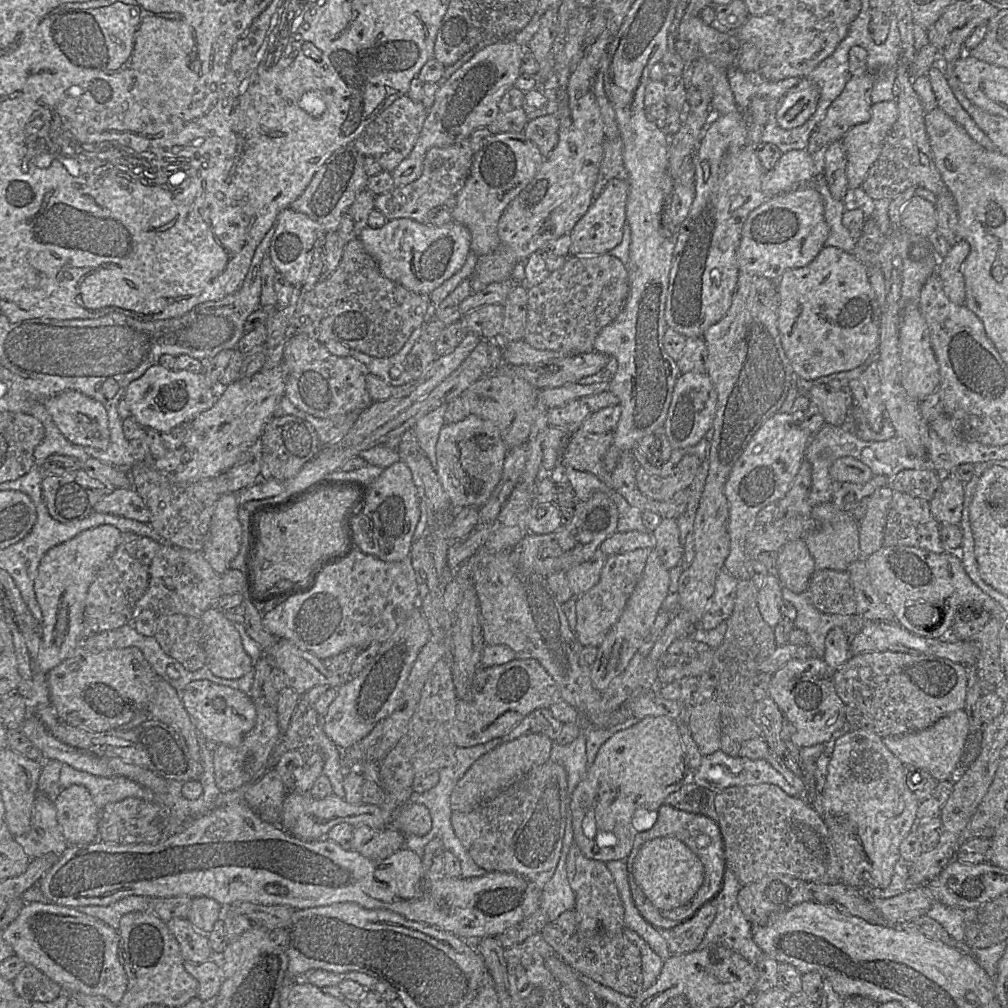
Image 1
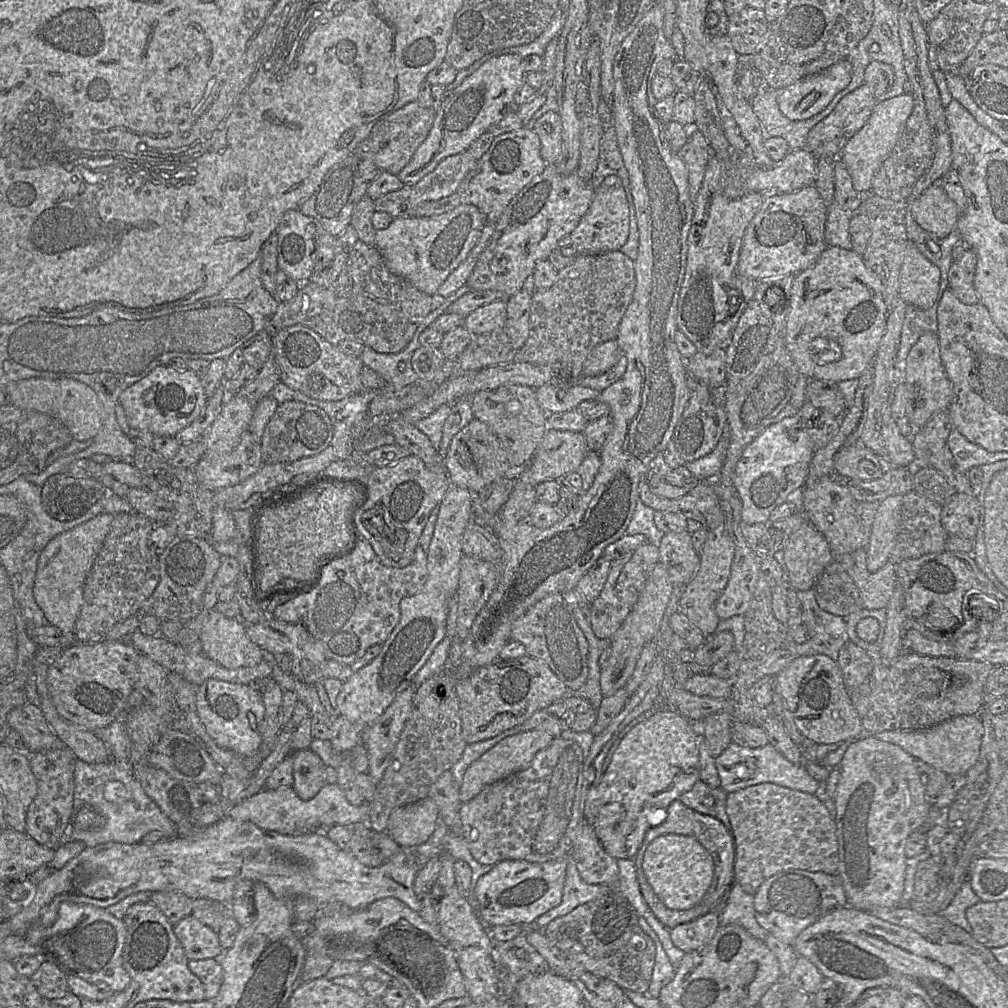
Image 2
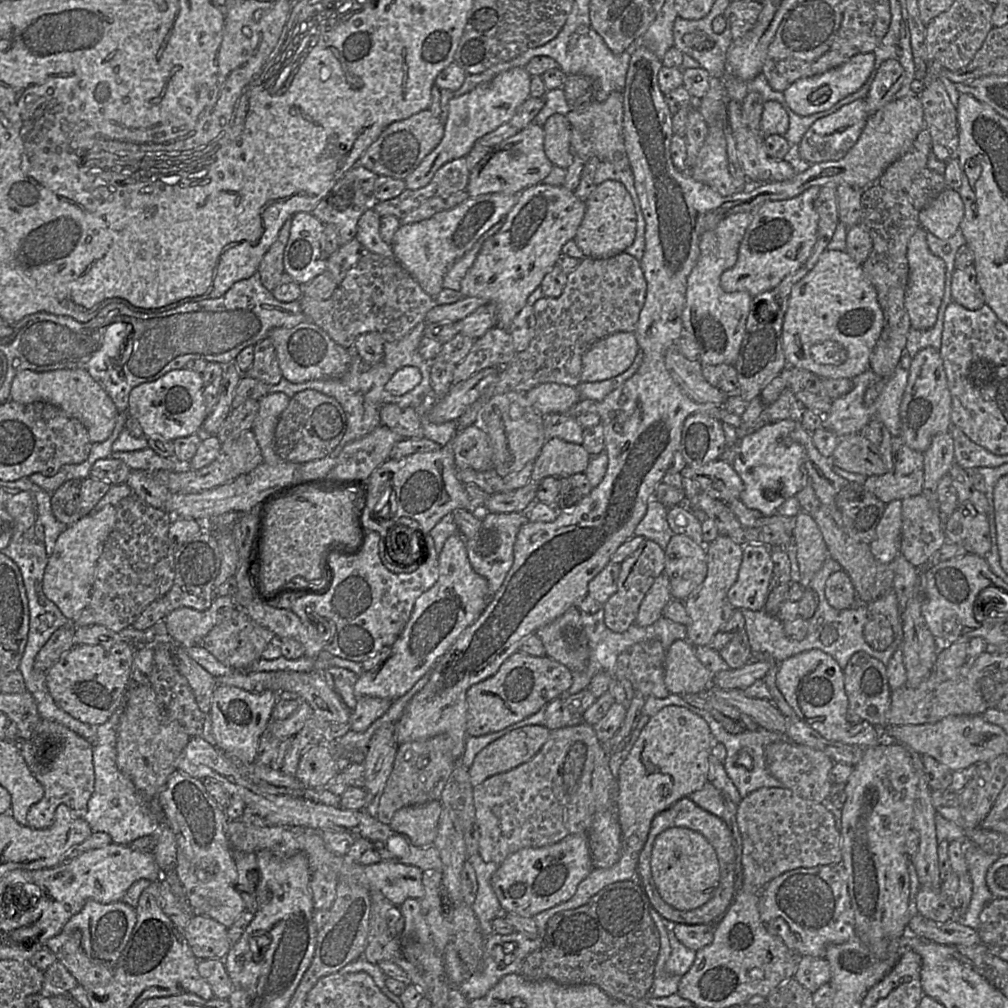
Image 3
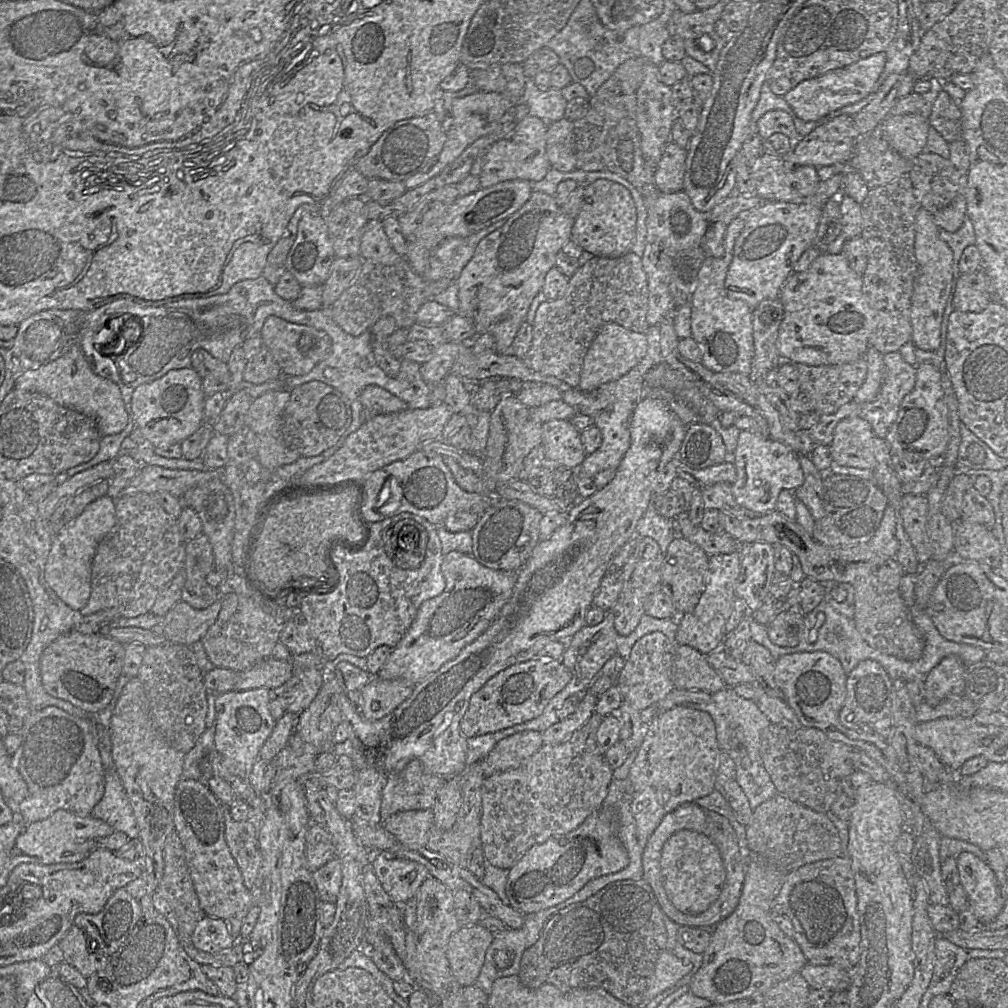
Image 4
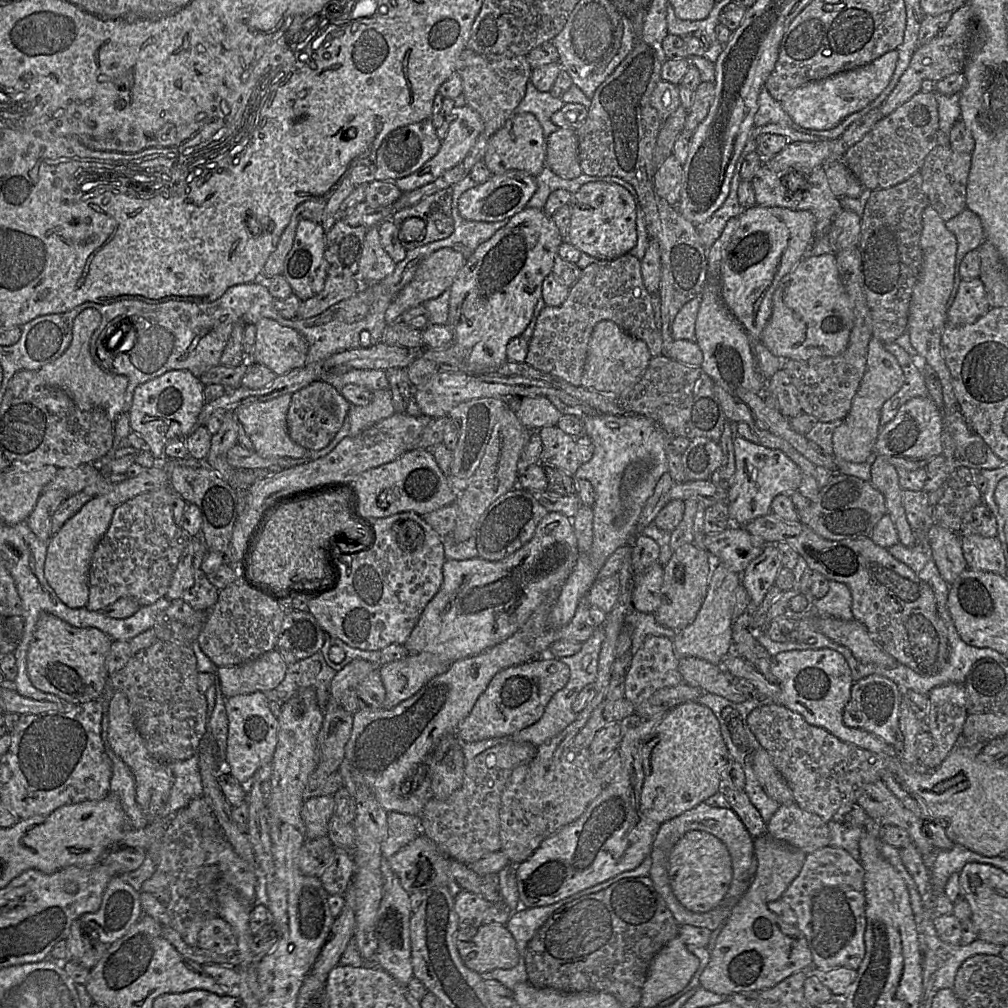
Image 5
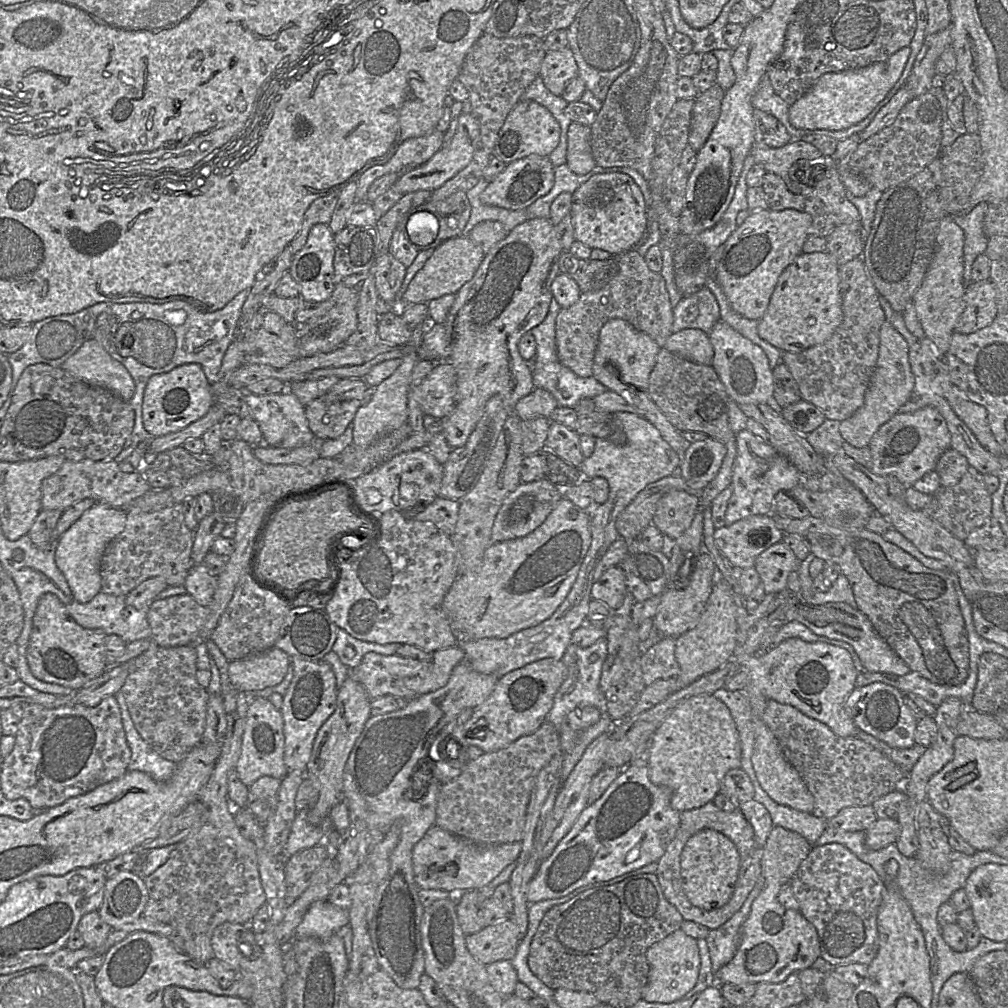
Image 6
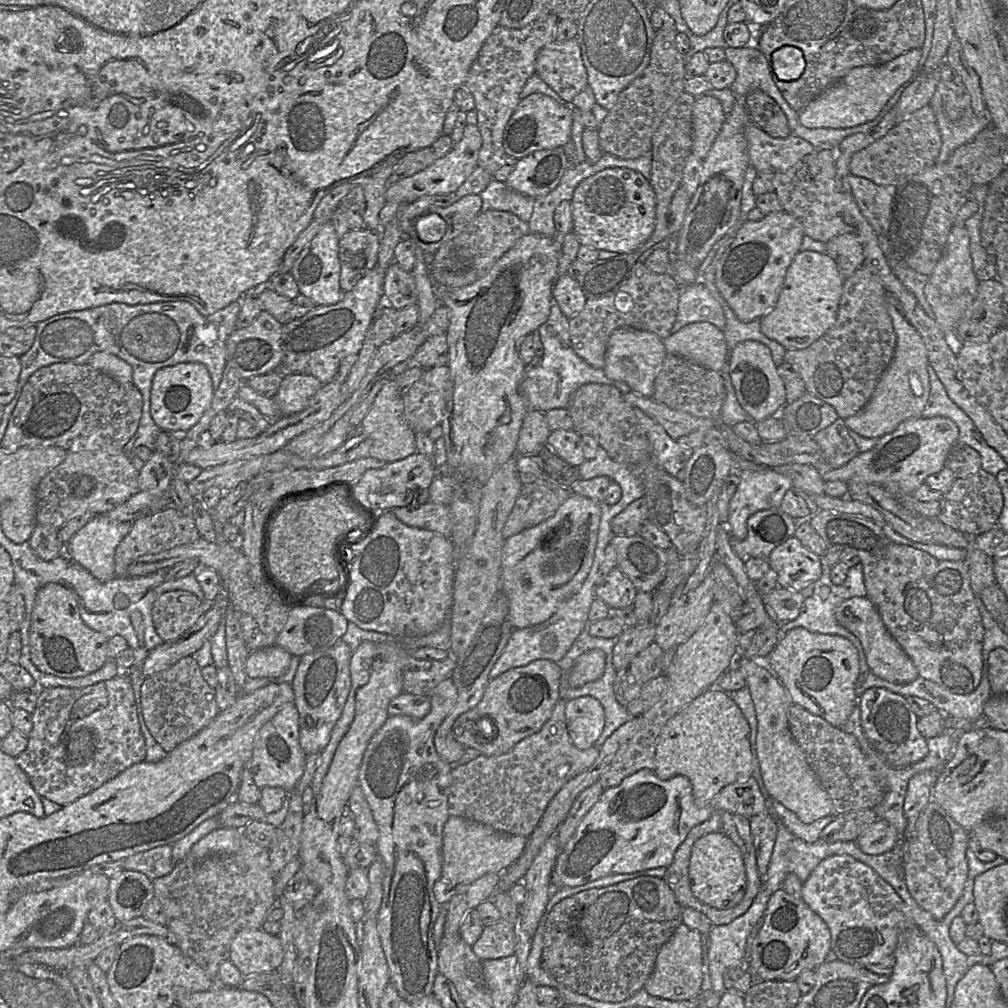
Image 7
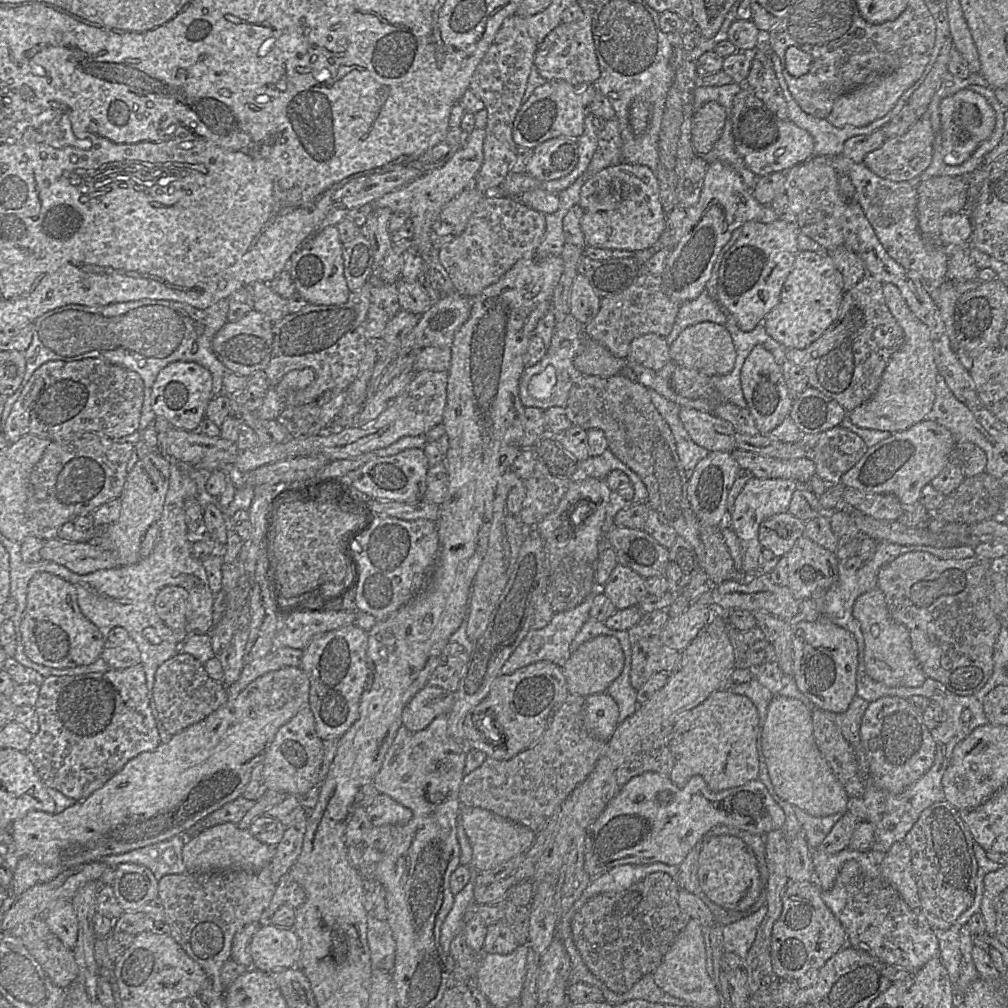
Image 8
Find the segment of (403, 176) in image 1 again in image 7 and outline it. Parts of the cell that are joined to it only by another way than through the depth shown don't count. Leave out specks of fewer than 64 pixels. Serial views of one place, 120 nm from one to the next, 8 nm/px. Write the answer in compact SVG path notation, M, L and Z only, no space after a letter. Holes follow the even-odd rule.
M466 124L462 139L453 144L452 149L426 169L393 184L386 191L386 201L400 204L411 203L427 195L444 195L456 191L478 166L478 153L481 148L481 133L476 125Z

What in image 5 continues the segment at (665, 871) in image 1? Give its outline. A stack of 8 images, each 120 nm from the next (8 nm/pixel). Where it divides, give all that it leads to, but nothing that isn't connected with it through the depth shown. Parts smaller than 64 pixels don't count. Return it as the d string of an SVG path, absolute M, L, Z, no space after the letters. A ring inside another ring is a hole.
M694 830L682 836L668 856L671 888L679 902L688 910L705 913L716 908L731 884L733 870L726 845L716 836Z

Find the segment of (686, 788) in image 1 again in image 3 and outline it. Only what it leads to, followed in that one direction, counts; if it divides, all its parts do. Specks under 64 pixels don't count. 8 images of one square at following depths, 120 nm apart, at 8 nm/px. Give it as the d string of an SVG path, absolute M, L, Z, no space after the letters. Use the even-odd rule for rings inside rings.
M706 782L702 789L688 795L688 798L727 824L734 839L736 863L741 863L742 867L742 840L736 819L737 805L731 801L726 793L715 788L710 782Z

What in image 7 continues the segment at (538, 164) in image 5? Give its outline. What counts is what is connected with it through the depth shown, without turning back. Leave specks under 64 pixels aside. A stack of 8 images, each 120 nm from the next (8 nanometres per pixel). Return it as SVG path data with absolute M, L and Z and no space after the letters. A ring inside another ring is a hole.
M532 93L520 100L511 115L503 133L503 148L507 156L520 159L539 150L563 147L571 138L572 124L571 105L541 93Z

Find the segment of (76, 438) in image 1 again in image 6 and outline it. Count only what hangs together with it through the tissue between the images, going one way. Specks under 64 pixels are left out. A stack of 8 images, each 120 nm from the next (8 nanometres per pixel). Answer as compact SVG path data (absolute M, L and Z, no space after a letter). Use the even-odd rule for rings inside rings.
M87 340L62 365L71 376L87 384L102 387L129 402L135 383L123 364L113 359L95 340Z

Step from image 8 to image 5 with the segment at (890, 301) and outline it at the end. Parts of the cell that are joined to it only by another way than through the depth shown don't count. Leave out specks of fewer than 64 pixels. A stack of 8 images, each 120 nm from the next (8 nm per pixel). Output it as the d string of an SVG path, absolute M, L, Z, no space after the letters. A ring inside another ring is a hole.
M872 337L868 344L866 371L852 400L851 409L833 433L832 443L836 459L862 463L872 457L881 429L881 408L903 383L904 373L896 357L886 350L883 342Z

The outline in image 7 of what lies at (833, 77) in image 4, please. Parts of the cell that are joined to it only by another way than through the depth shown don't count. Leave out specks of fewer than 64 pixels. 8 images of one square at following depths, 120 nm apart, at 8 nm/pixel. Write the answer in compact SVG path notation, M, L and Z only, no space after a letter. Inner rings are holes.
M912 49L878 66L851 69L799 112L800 123L807 128L850 128L874 119L897 89L909 81L919 65L921 50Z

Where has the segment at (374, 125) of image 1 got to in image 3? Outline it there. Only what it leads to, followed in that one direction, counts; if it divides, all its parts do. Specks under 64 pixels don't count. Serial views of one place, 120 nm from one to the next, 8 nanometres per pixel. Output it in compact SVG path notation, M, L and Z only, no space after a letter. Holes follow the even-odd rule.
M429 109L422 110L409 118L388 125L378 138L365 150L358 160L378 176L389 176L405 180L440 143L444 134L444 125Z

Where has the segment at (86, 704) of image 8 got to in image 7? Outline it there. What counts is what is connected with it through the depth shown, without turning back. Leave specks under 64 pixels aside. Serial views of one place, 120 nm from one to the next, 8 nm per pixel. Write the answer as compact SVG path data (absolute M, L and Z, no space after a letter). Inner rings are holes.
M127 672L81 688L38 688L37 702L31 713L33 728L26 749L15 757L16 764L27 774L40 797L61 806L73 803L97 789L129 766L143 761L145 738L138 720L135 694Z

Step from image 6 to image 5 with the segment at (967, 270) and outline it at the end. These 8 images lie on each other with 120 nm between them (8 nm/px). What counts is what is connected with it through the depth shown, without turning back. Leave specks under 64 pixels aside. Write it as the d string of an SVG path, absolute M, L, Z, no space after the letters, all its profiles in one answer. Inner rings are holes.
M965 208L957 216L945 222L946 228L957 240L955 265L960 265L964 256L972 250L977 250L985 240L985 233L979 216Z

